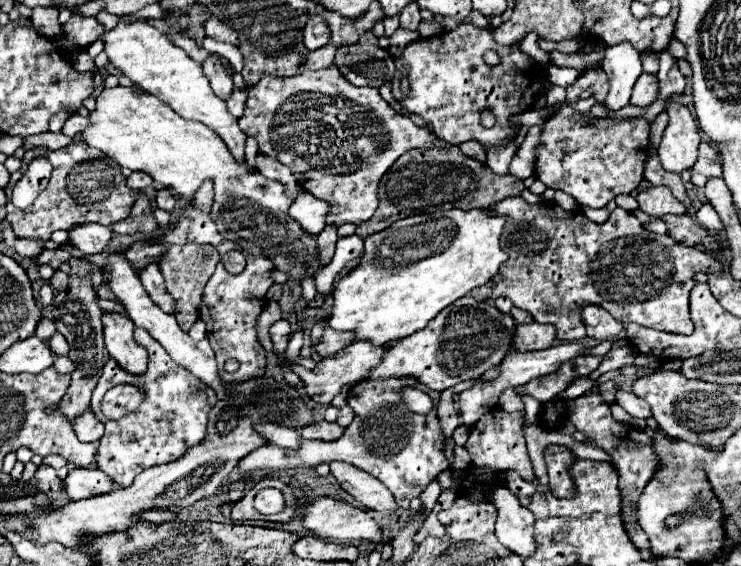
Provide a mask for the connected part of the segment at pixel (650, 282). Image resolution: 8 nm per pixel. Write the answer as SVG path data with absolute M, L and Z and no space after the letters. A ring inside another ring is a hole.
M512 197L496 203L492 213L508 217L508 223L502 231L502 247L510 259L500 267L498 275L492 281L488 281L484 287L476 287L476 291L470 291L470 295L480 301L488 297L508 297L516 307L532 313L534 321L556 325L556 335L562 341L578 341L586 337L585 326L580 319L584 303L606 307L606 311L622 323L634 321L658 331L690 335L694 331L694 325L688 313L688 295L696 283L694 275L698 271L722 271L722 263L712 253L702 251L700 247L678 243L668 235L656 235L644 229L644 225L630 211L624 211L620 207L616 207L604 223L588 221L588 217L582 213L564 211L552 201L530 205L522 197Z

